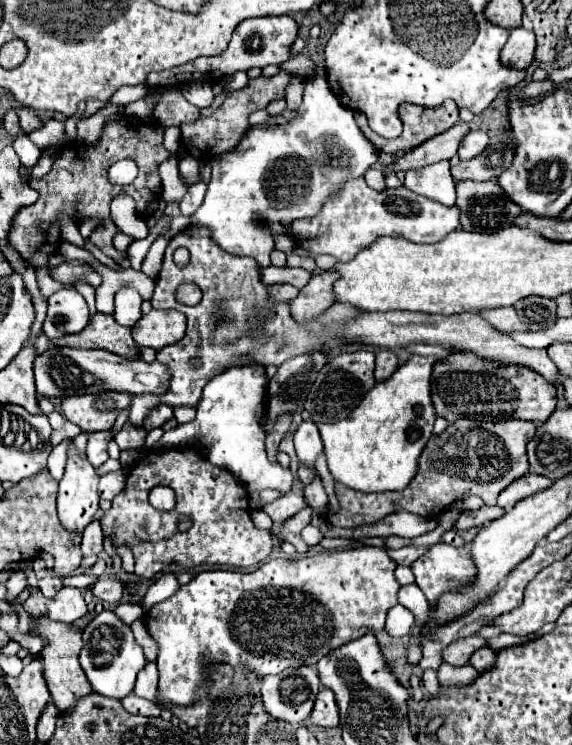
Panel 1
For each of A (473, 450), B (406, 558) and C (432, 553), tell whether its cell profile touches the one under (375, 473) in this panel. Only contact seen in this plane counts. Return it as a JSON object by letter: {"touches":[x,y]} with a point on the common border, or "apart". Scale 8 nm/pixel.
{"A":{"touches":[389,491]},"B":"apart","C":"apart"}

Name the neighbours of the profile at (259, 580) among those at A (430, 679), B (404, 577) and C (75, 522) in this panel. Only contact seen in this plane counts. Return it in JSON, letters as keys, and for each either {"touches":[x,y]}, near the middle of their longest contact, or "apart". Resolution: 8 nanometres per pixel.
{"A":"apart","B":{"touches":[395,577]},"C":"apart"}

